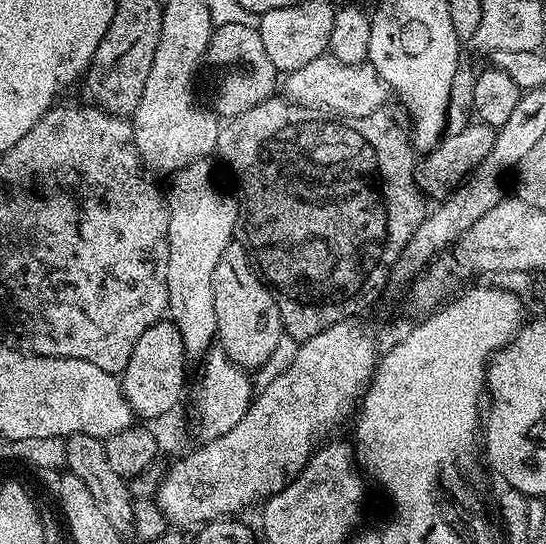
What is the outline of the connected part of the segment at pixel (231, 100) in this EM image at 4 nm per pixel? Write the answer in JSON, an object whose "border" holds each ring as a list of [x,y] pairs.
{"border":[[[224,23],[211,32],[210,42],[206,48],[205,60],[209,61],[250,61],[243,69],[230,73],[218,85],[218,98],[212,109],[219,118],[229,119],[236,115],[244,115],[244,111],[252,111],[256,103],[264,103],[275,96],[280,85],[280,74],[272,67],[272,59],[264,52],[264,42],[260,39],[257,29],[244,27],[240,23]]]}

